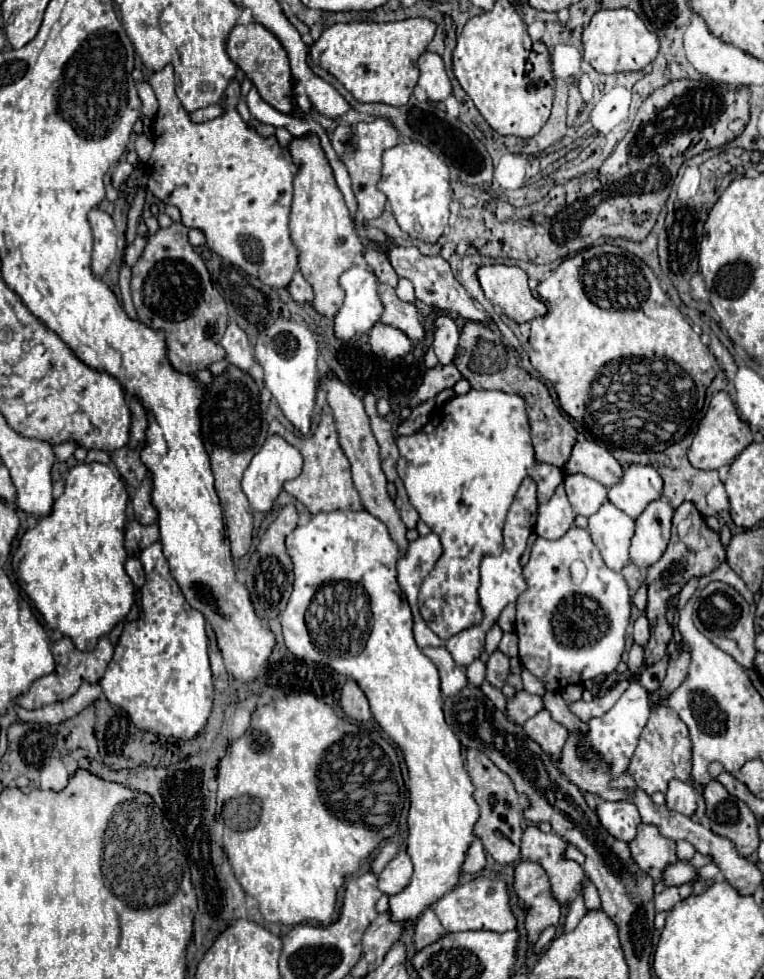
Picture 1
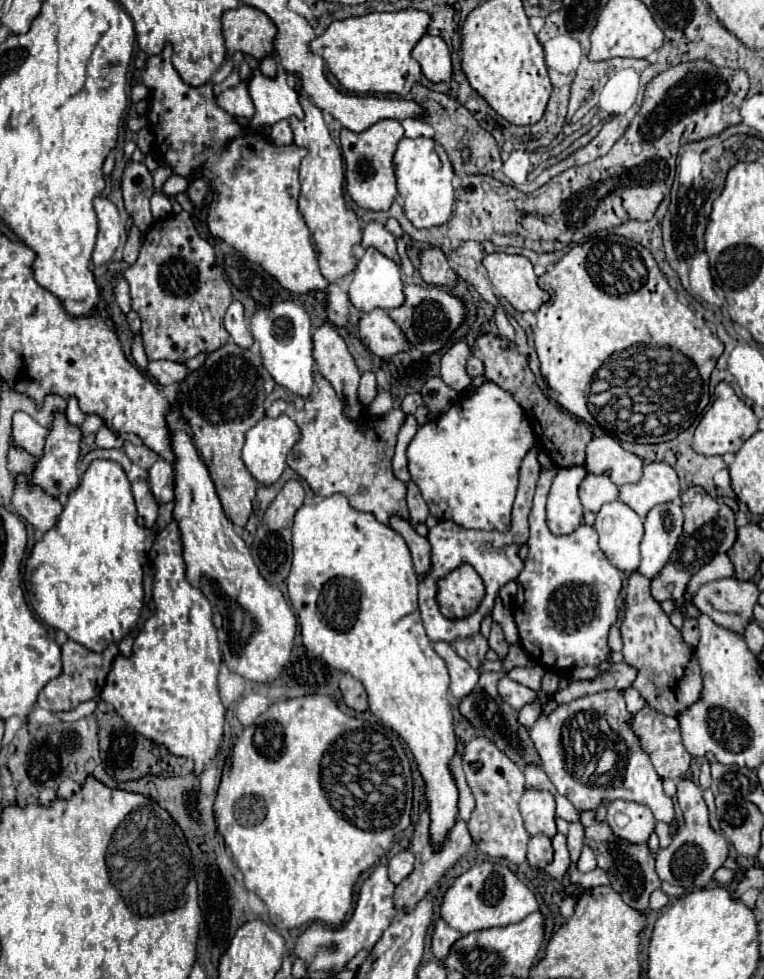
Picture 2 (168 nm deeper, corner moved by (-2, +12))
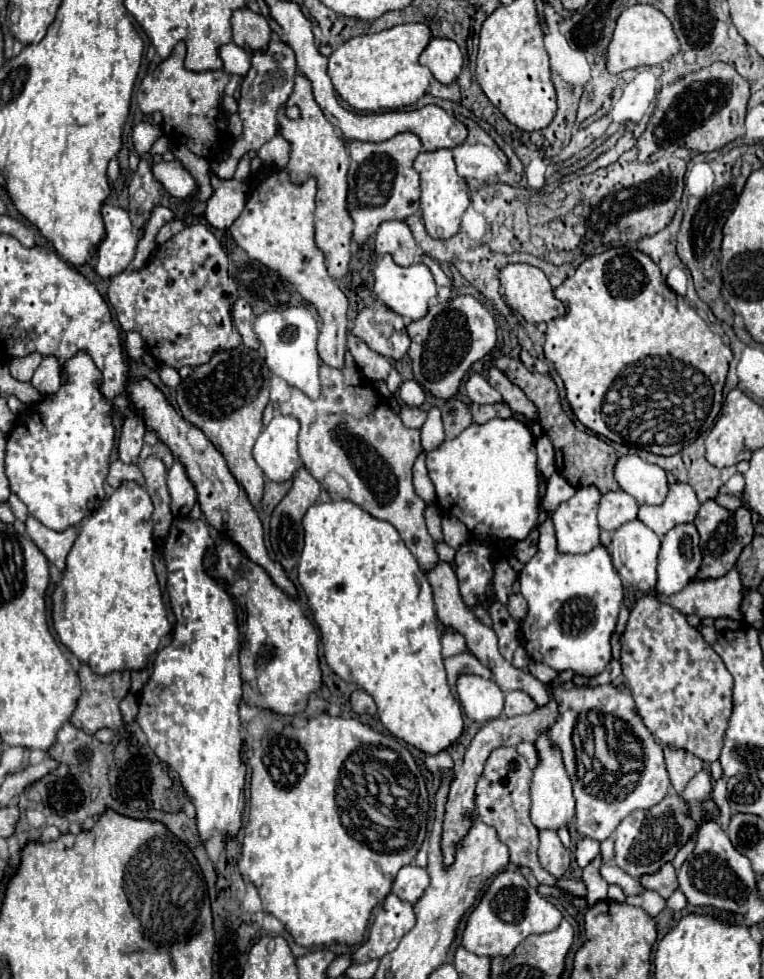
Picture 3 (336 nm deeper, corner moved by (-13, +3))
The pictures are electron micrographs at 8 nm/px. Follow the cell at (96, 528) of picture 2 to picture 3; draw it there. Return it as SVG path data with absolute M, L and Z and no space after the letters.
M124 482L98 512L90 514L80 524L80 534L66 558L66 572L62 584L56 588L52 622L60 642L96 674L110 674L122 670L144 670L150 654L160 646L160 640L170 634L172 624L166 616L166 606L156 580L152 556L152 500L136 482Z

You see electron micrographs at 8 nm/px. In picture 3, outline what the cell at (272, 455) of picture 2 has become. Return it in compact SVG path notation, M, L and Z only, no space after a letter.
M274 414L254 444L254 460L268 480L284 482L300 468L298 456L300 422L294 416Z

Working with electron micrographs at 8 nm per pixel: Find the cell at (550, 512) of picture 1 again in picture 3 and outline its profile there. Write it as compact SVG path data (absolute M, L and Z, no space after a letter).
M594 486L578 488L576 494L562 502L554 514L554 530L558 538L558 552L584 554L600 544L600 528L596 520L600 492Z

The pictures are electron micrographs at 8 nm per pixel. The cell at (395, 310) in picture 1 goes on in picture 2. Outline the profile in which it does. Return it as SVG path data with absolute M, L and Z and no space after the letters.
M409 283L403 287L405 303L401 307L389 309L389 317L405 331L407 339L413 343L413 347L425 355L445 349L449 345L451 333L463 323L465 319L465 303L457 297L453 297L447 289L435 287L435 285L415 285Z

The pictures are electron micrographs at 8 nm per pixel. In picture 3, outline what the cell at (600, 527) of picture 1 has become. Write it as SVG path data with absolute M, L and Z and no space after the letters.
M632 520L618 528L612 534L612 544L610 544L610 556L614 562L616 572L630 582L630 586L650 592L656 586L656 564L658 564L658 550L660 550L660 538L640 520Z

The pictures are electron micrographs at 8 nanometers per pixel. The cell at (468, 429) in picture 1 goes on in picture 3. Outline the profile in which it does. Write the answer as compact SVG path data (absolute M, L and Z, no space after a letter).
M494 418L486 424L472 424L458 438L444 444L426 456L430 478L436 486L436 500L442 514L456 516L476 536L524 540L534 530L540 514L540 476L536 468L536 446L530 430L516 418Z

